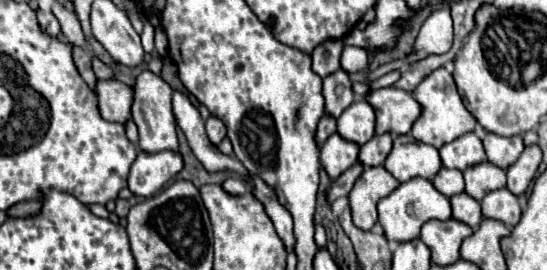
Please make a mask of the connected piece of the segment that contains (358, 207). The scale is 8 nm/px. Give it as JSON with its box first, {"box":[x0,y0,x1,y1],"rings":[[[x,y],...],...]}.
{"box":[350,166,400,230],"rings":[[[384,166],[366,168],[362,172],[350,192],[352,220],[360,230],[370,230],[378,222],[378,200],[396,190],[398,184],[400,182]]]}

